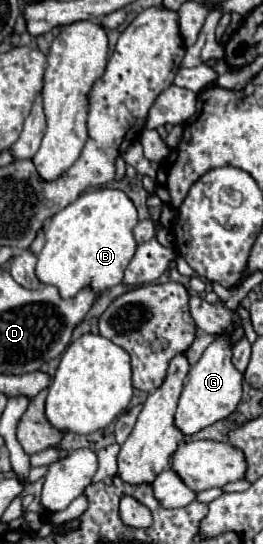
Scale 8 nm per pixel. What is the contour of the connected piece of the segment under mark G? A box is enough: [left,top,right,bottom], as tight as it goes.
[176,335,242,435]

